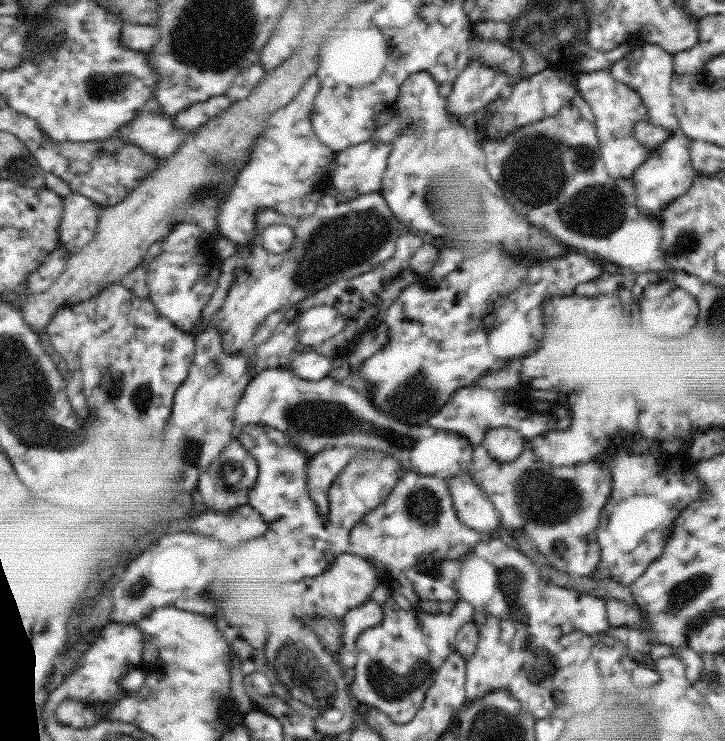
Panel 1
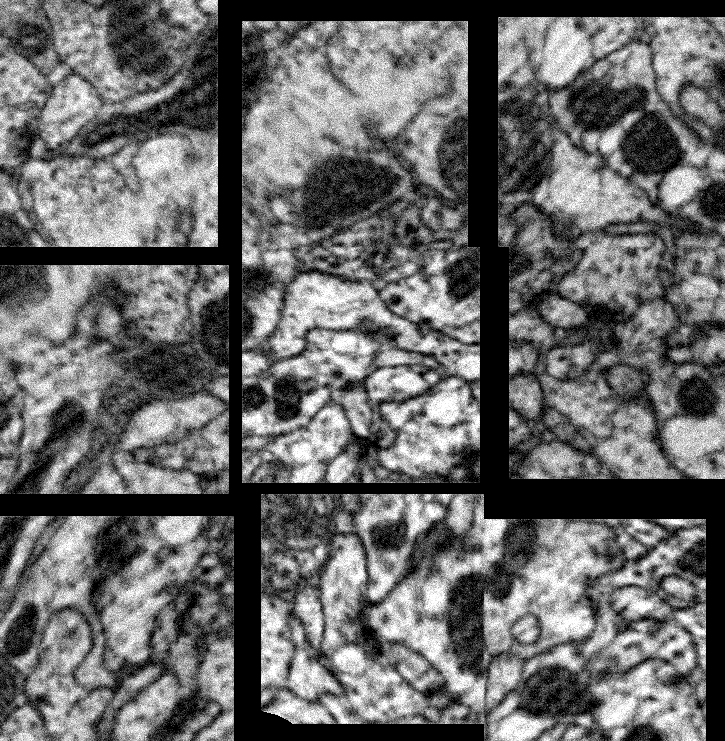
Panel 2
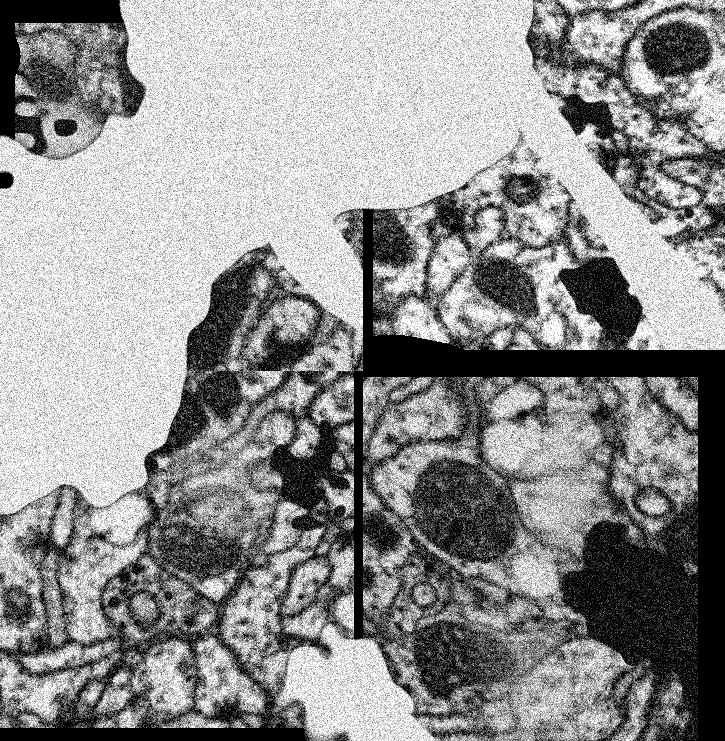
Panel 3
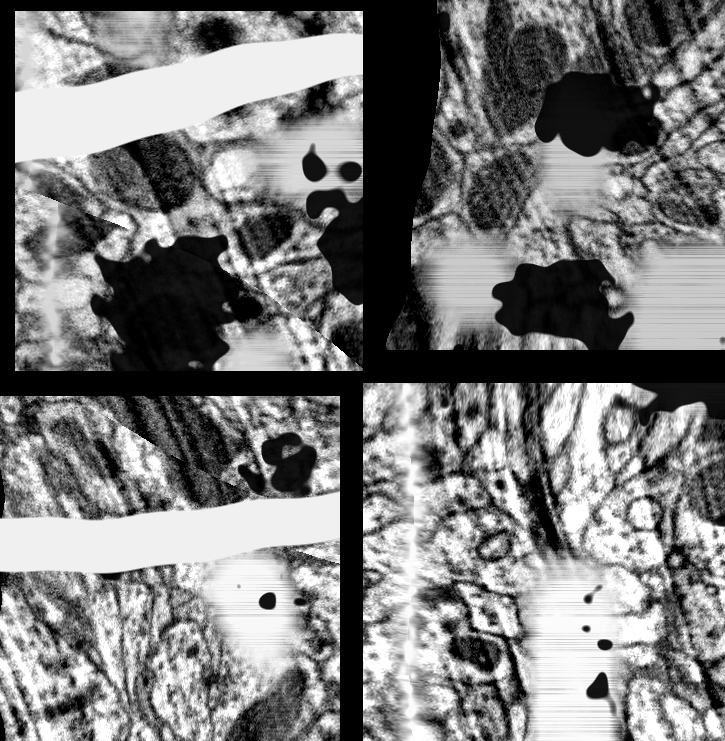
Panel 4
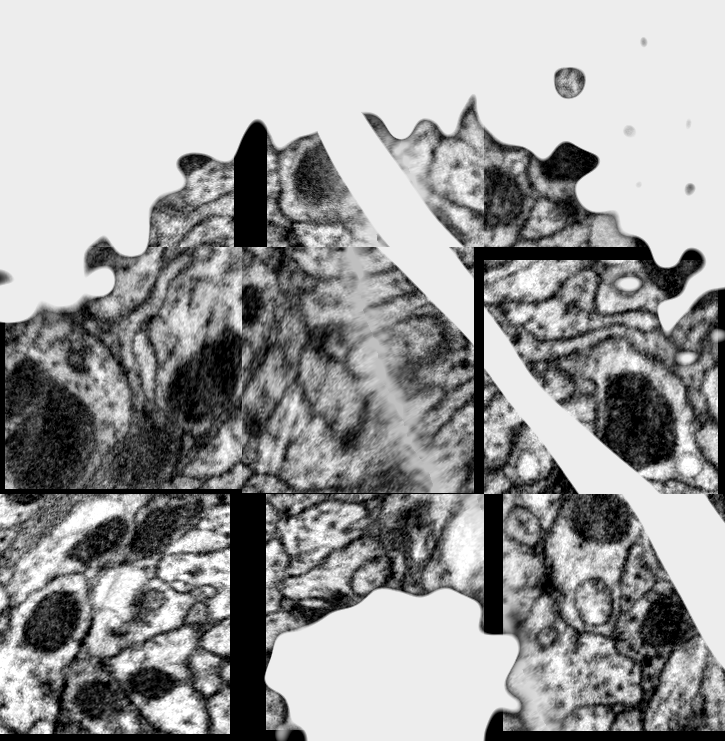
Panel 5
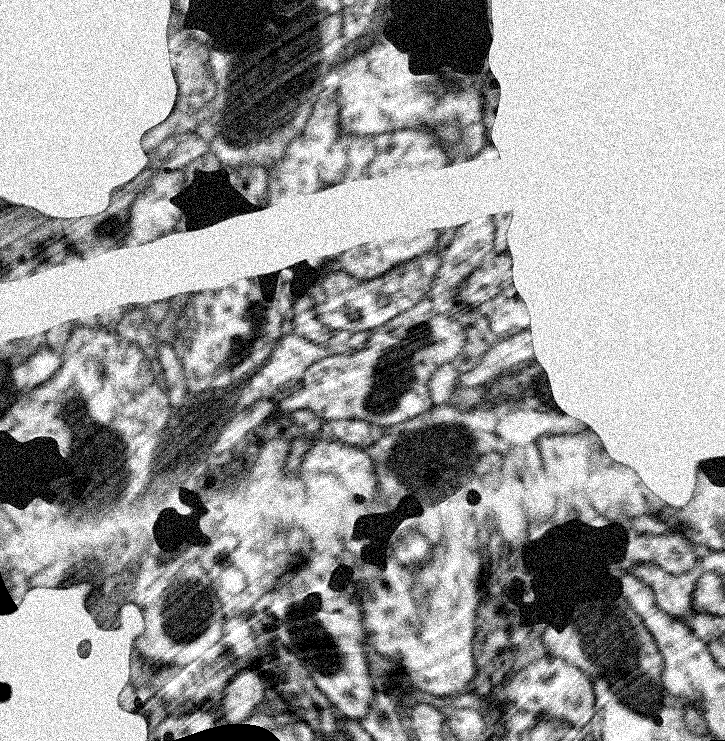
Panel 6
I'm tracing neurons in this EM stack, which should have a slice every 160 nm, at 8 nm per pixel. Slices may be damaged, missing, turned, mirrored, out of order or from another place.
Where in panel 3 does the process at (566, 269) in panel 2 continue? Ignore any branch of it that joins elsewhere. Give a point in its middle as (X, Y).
(456, 661)

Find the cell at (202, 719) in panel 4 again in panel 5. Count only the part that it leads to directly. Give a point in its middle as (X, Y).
(124, 275)

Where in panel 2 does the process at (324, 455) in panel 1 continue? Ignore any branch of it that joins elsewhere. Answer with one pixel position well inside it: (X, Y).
(395, 358)

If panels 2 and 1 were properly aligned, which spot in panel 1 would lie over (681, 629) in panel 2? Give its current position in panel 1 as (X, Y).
(696, 704)

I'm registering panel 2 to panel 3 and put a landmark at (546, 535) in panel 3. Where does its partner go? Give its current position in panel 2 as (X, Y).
(584, 148)

